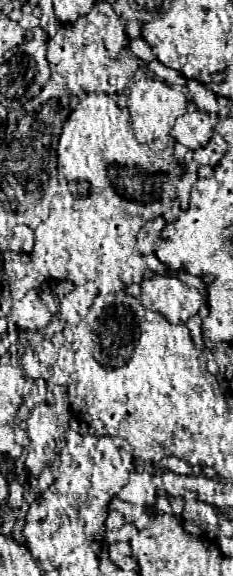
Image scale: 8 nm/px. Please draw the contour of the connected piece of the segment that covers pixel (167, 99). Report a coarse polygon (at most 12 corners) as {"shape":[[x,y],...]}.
{"shape":[[157,78],[131,86],[135,136],[169,136],[185,114],[179,86]]}

